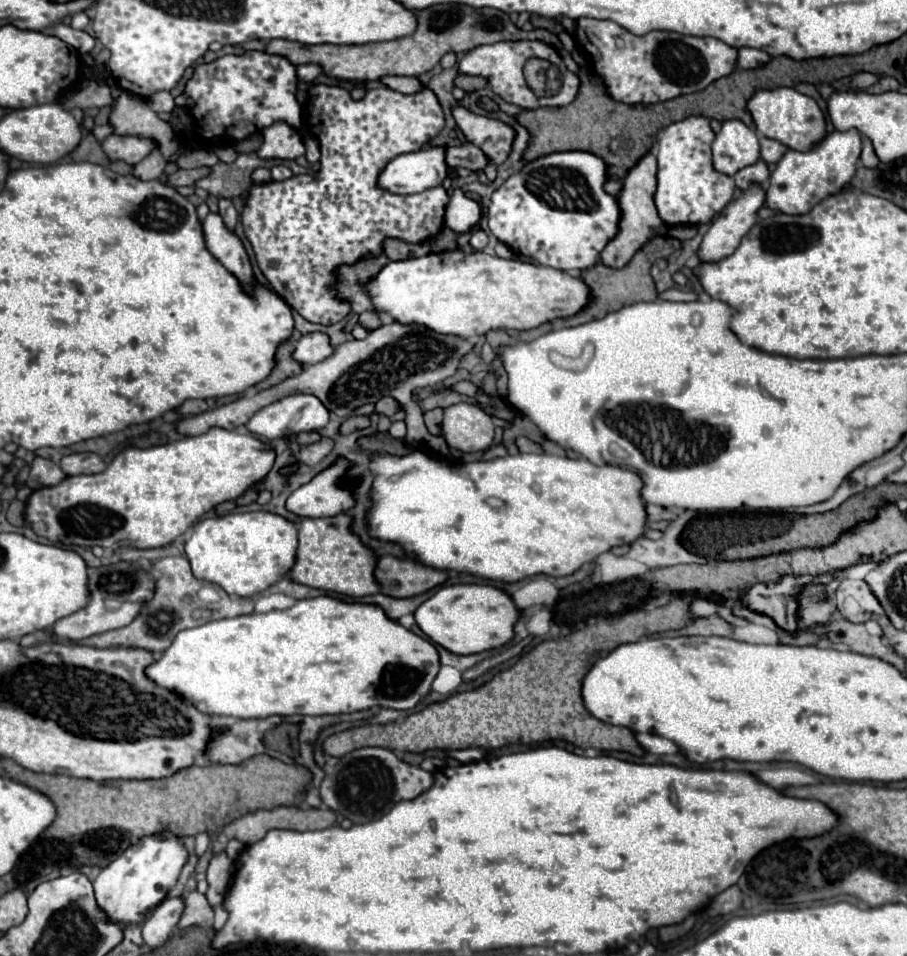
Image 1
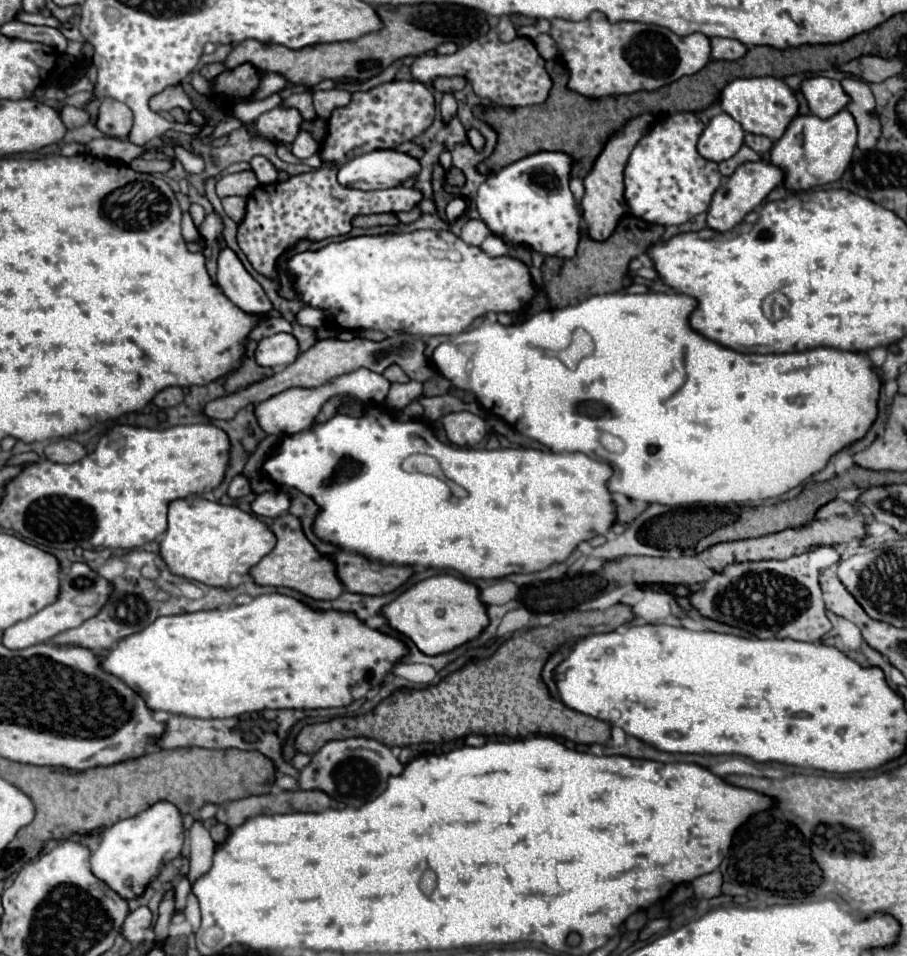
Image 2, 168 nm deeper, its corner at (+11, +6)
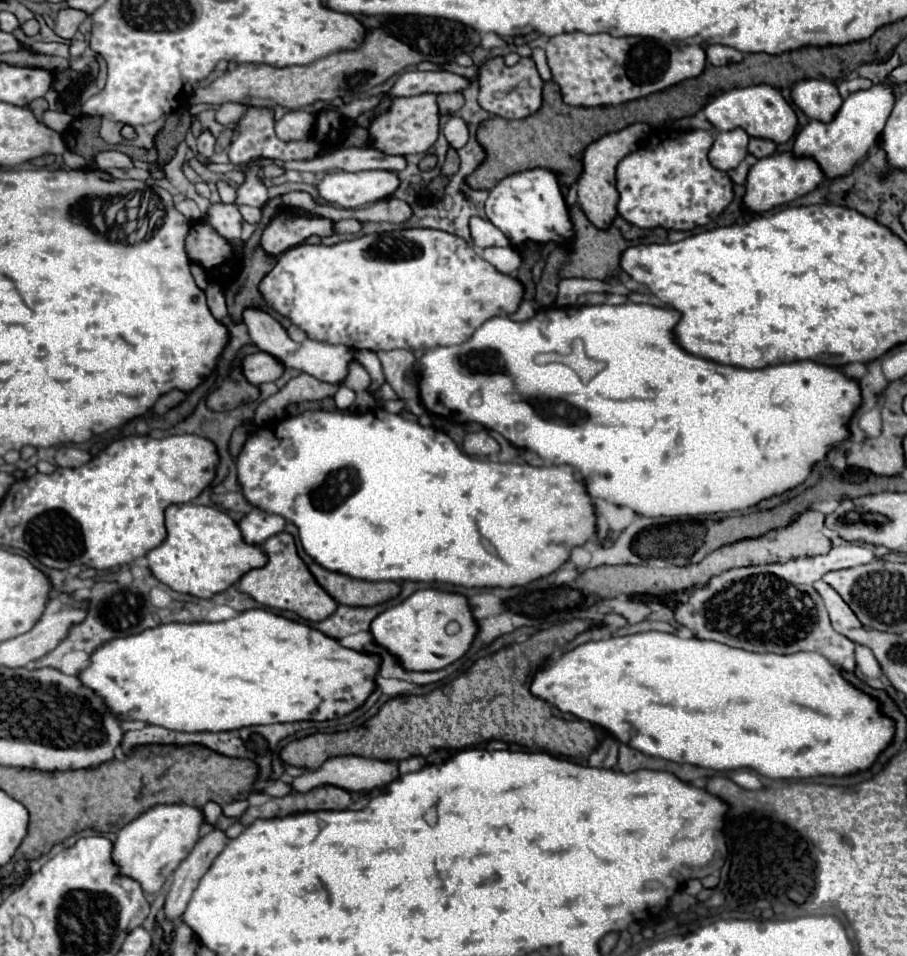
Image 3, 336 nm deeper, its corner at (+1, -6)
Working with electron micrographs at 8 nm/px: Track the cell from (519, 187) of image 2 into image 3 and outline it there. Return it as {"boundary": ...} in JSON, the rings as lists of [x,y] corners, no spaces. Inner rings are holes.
{"boundary":[[[534,168],[526,172],[516,172],[500,180],[486,200],[486,216],[488,220],[498,226],[512,244],[524,244],[526,240],[546,244],[572,244],[574,240],[574,226],[568,214],[568,206],[560,192],[558,178],[552,170]]]}

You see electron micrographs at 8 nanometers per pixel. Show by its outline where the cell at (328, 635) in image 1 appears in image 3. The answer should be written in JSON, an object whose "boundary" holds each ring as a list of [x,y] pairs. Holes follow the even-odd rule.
{"boundary":[[[254,608],[226,622],[162,624],[138,636],[110,640],[92,656],[92,664],[78,676],[94,688],[124,720],[140,720],[178,732],[228,732],[244,726],[274,722],[326,721],[360,708],[376,690],[382,658],[362,650],[350,650],[302,622]]]}

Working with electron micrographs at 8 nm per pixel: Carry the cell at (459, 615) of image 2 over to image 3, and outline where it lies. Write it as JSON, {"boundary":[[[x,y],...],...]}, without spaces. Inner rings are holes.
{"boundary":[[[436,588],[418,590],[398,606],[388,608],[386,612],[374,618],[370,626],[374,640],[388,648],[394,656],[400,658],[406,670],[440,670],[456,660],[460,660],[472,646],[478,634],[478,622],[470,610],[468,598],[458,592],[442,592]],[[456,620],[460,624],[460,632],[450,636],[444,626]]]}

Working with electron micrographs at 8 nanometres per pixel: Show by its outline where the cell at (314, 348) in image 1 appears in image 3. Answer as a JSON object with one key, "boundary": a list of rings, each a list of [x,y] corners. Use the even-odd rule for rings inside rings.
{"boundary":[[[256,352],[244,358],[244,374],[252,384],[276,382],[284,374],[286,366],[280,360],[274,360],[268,352]]]}

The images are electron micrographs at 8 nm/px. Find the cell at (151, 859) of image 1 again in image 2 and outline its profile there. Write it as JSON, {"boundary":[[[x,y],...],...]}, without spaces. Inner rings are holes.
{"boundary":[[[166,800],[152,804],[148,810],[118,820],[116,824],[108,826],[102,834],[98,850],[92,854],[92,874],[104,880],[112,890],[116,890],[122,898],[132,900],[140,896],[146,884],[158,876],[160,868],[180,856],[184,842],[184,826],[180,810]]]}

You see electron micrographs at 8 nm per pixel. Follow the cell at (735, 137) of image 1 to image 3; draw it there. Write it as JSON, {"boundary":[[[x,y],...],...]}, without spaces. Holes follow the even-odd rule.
{"boundary":[[[736,128],[730,132],[720,132],[708,154],[710,164],[724,172],[734,170],[748,154],[748,142],[750,142],[750,136],[742,128]]]}

